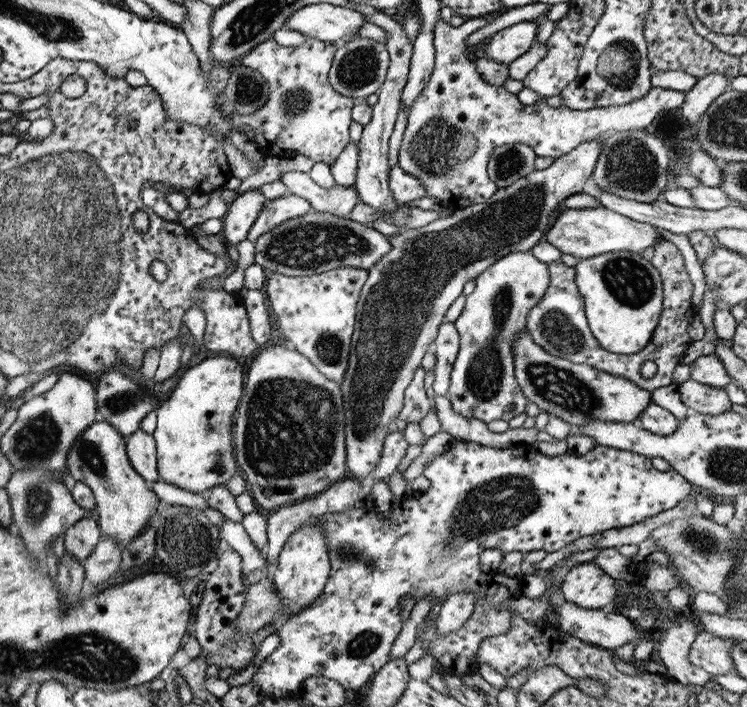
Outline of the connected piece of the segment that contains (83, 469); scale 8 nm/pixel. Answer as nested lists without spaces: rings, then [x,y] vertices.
[[[99,418],[92,423],[69,447],[65,473],[72,482],[84,482],[91,489],[101,537],[115,539],[122,550],[150,520],[155,519],[155,513],[162,503],[155,497],[148,482],[133,470],[126,455],[125,437],[119,436],[119,432],[115,432],[108,422]]]

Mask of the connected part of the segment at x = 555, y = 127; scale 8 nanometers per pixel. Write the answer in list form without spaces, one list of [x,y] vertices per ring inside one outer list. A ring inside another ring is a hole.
[[[440,17],[435,22],[432,38],[434,65],[431,76],[422,87],[421,92],[418,92],[419,96],[416,96],[415,102],[410,104],[398,150],[396,166],[403,172],[416,177],[425,189],[426,196],[436,198],[440,209],[447,210],[449,213],[458,206],[479,204],[493,196],[493,193],[498,189],[495,183],[487,178],[487,172],[485,172],[485,165],[495,147],[526,143],[531,145],[536,156],[556,159],[571,152],[584,140],[593,140],[604,132],[650,129],[656,126],[657,114],[661,110],[669,110],[682,105],[684,92],[655,87],[651,87],[643,98],[623,104],[622,107],[571,110],[562,104],[553,108],[543,102],[523,105],[515,94],[507,92],[503,87],[487,84],[475,70],[474,59],[470,55],[469,47],[465,45],[465,38],[486,25],[487,22],[482,17],[469,18],[455,28],[447,22],[443,22]]]

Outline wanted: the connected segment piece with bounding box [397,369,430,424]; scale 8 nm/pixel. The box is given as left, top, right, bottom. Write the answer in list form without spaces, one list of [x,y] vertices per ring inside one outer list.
[[[418,369],[418,373],[413,376],[403,392],[402,408],[398,412],[397,419],[403,420],[406,424],[411,424],[410,422],[419,424],[419,420],[429,411],[429,400],[423,389],[423,378],[422,370]]]

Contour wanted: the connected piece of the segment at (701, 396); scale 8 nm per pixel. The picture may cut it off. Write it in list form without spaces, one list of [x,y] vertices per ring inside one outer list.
[[[688,379],[678,386],[678,394],[681,403],[692,413],[716,415],[731,411],[731,402],[723,388],[711,388]]]

